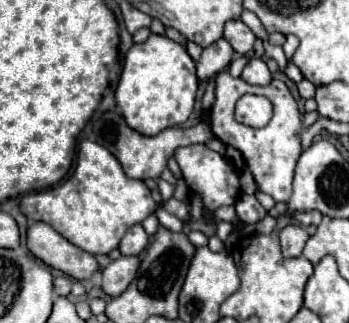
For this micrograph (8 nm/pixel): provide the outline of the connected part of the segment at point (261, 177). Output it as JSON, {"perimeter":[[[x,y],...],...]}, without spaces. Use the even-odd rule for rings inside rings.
{"perimeter":[[[221,71],[215,77],[215,83],[217,83],[217,93],[215,93],[217,99],[211,107],[211,131],[213,131],[213,135],[219,141],[223,141],[225,145],[231,145],[231,147],[241,151],[245,165],[253,173],[253,179],[255,179],[259,191],[271,195],[275,199],[275,203],[279,203],[279,201],[287,203],[291,197],[291,181],[293,181],[295,165],[297,165],[297,159],[301,155],[301,133],[305,129],[301,123],[301,113],[299,113],[297,101],[291,97],[287,85],[279,79],[273,79],[265,87],[257,87],[257,85],[245,83],[243,79],[231,77],[227,71]],[[245,93],[263,95],[273,103],[273,117],[271,117],[267,127],[253,129],[253,127],[247,127],[247,125],[235,121],[235,117],[233,117],[235,103]]]}

